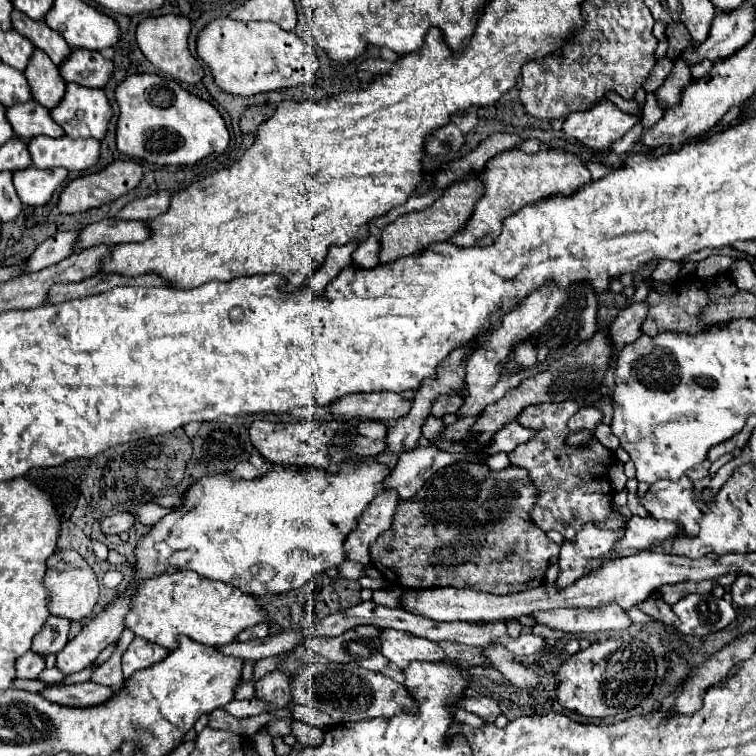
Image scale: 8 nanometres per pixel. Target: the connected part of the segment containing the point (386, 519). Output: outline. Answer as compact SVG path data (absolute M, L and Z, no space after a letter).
M384 489L382 493L376 495L370 507L362 513L356 529L346 539L344 549L348 553L348 559L358 561L362 565L370 563L370 557L368 557L370 543L392 525L392 517L396 513L398 503L400 503L400 497L396 491Z

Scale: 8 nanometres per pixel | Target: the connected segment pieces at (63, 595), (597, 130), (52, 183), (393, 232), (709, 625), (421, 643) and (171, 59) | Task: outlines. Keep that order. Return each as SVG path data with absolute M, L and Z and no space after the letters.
M66 549L56 551L46 561L46 575L44 575L44 587L48 589L48 609L50 615L66 617L70 621L80 621L82 617L92 613L92 607L98 599L98 581L94 577L92 567L82 559L80 553Z
M602 99L590 111L568 115L562 131L596 151L606 151L616 139L640 123L640 119L640 113L624 113L614 103Z
M28 167L22 171L14 171L14 187L24 205L46 205L52 199L52 193L62 185L66 175L68 171L64 167Z
M472 177L468 181L462 181L462 183L456 183L456 185L450 185L442 197L438 197L430 207L426 207L424 211L414 211L414 213L404 213L400 215L394 223L386 225L382 231L380 231L380 245L382 245L382 251L380 251L380 263L392 263L396 261L398 257L408 257L408 255L414 255L418 251L422 251L424 247L428 247L428 243L434 243L434 241L448 241L452 239L454 235L458 235L468 219L472 217L474 213L474 205L480 201L480 197L484 195L484 183L480 177Z
M712 593L686 595L672 605L672 611L682 621L678 631L686 635L710 635L730 625L736 617L732 603L724 597L714 597Z
M380 629L380 647L382 655L400 669L406 669L414 659L440 661L444 657L438 643L396 629Z
M160 15L160 17L146 17L140 21L136 29L136 41L146 59L158 67L162 73L184 81L184 83L200 83L204 77L202 63L192 57L188 51L188 35L190 35L190 21L184 15Z

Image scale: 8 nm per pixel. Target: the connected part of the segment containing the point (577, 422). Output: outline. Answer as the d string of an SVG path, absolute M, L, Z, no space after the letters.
M584 407L580 409L578 413L574 413L568 421L568 427L570 431L594 431L596 425L602 421L602 411L596 409L596 407Z

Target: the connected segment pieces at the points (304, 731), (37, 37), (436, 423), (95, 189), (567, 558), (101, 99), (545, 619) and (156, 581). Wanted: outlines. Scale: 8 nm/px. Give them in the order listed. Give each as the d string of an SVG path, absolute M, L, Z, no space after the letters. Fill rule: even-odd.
M298 719L292 721L292 735L302 745L320 745L324 739L324 731L320 727L310 727L308 723L302 723Z
M12 11L12 27L20 33L20 35L24 35L24 37L28 37L38 49L42 49L42 51L46 51L48 53L48 57L56 63L56 65L60 65L60 63L64 63L66 61L66 57L70 55L70 45L62 39L62 35L58 35L54 29L50 29L44 21L34 21L34 19L30 19L26 13L22 13L22 11Z
M430 415L430 417L426 419L426 423L422 425L422 433L424 433L424 437L430 439L430 441L432 441L434 435L440 433L440 429L444 429L444 423L442 423L442 419L436 419L434 415Z
M114 161L100 173L90 173L90 175L82 175L78 179L72 179L60 195L58 209L62 213L88 211L92 207L104 205L108 201L114 201L114 199L130 193L132 189L136 189L140 185L140 181L142 181L142 165L138 161Z
M586 523L582 531L578 531L574 541L564 541L560 545L560 573L556 579L558 587L572 585L578 579L578 569L586 569L592 565L594 559L614 557L614 545L624 535L624 527L620 531L600 529L594 523Z
M68 83L64 99L50 111L50 115L58 125L62 125L68 137L104 139L108 123L112 119L112 107L104 89L90 89L78 87L78 83ZM78 109L82 109L86 115L78 127L72 127L68 121Z
M608 605L602 609L554 609L554 611L536 611L532 617L540 625L562 629L566 633L594 633L616 629L622 631L630 625L630 619L618 605Z
M176 571L176 573L164 573L160 577L152 577L146 583L142 583L142 587L136 593L136 599L132 603L130 613L126 615L126 625L138 635L144 637L152 643L158 643L162 647L168 649L176 649L178 647L178 635L186 635L198 643L204 645L226 645L230 641L236 639L236 635L240 631L244 631L246 627L254 627L260 623L270 623L270 617L264 609L264 605L256 599L250 597L246 593L242 593L238 587L230 587L228 583L220 583L220 581L208 581L204 577L200 577L194 571Z

